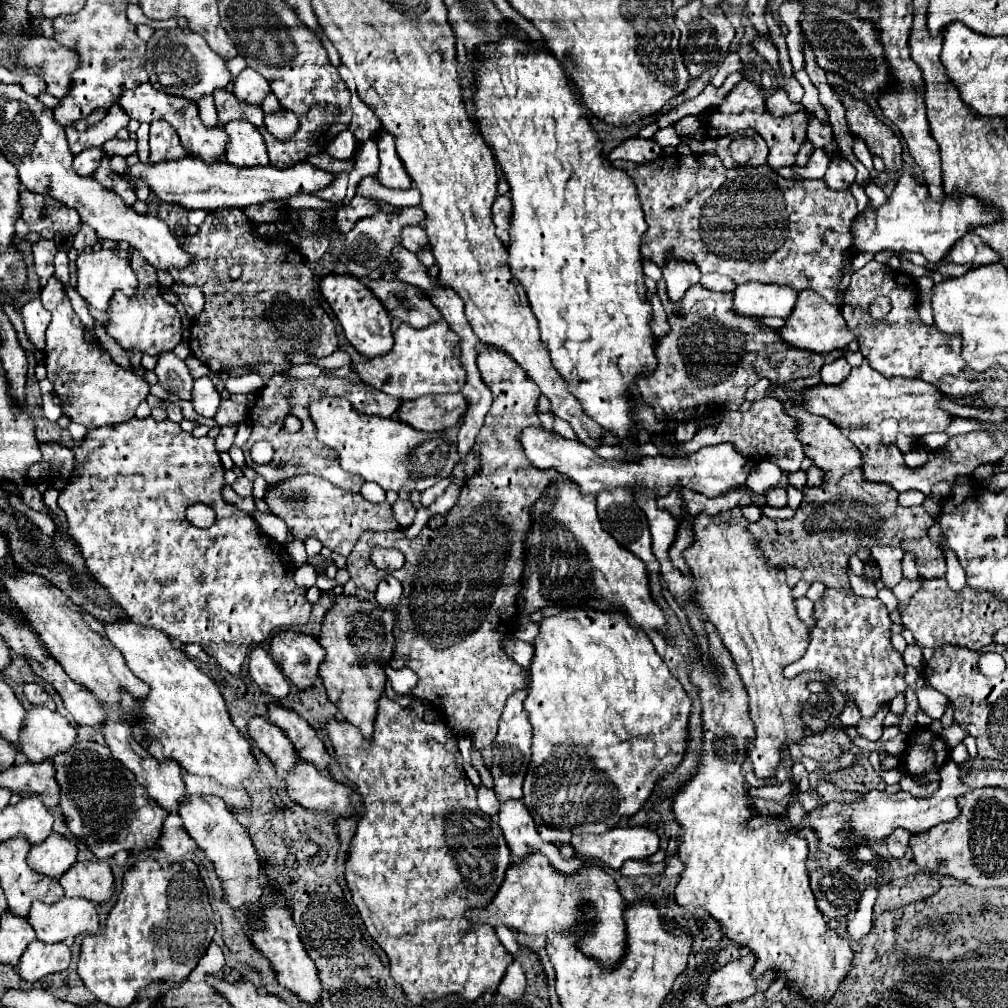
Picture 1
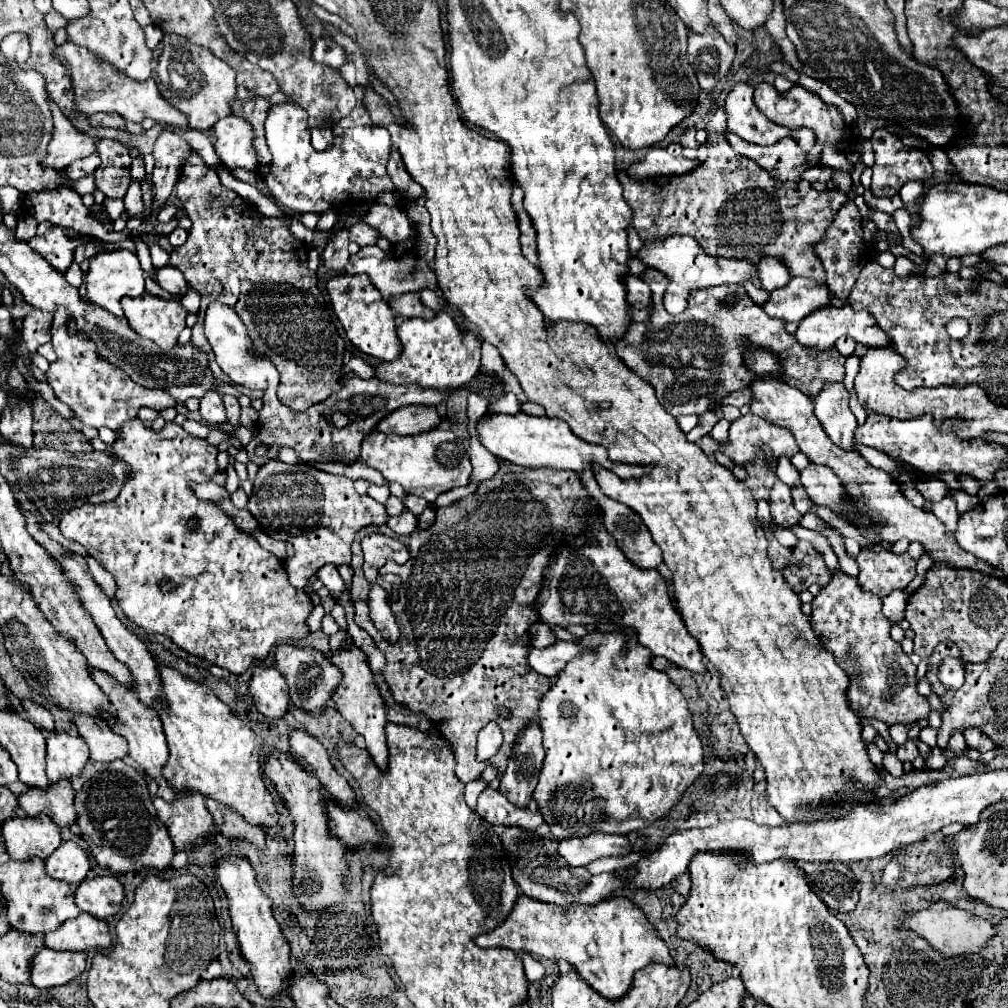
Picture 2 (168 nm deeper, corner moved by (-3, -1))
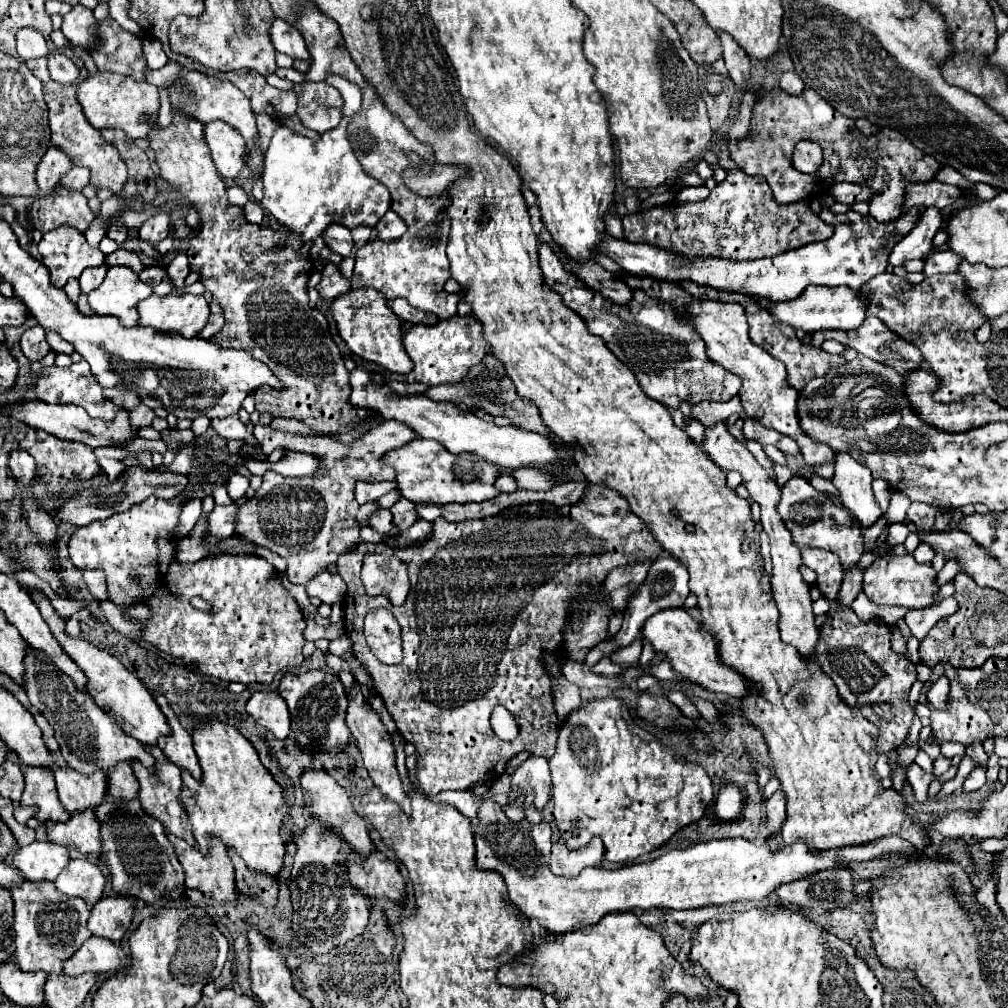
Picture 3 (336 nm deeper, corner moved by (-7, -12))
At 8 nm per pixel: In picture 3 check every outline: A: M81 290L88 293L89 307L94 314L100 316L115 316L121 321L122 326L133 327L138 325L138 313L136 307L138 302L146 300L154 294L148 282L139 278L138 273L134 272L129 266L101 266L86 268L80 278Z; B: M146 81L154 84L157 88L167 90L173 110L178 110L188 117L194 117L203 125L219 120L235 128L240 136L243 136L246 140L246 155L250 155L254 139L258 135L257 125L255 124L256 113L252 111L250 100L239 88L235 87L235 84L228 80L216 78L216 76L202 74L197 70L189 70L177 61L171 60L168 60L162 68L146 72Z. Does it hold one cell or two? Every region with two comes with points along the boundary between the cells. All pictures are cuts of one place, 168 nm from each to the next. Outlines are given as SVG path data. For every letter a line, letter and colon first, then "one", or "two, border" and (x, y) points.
A: two, border (108, 267), (102, 282), (88, 293)
B: one

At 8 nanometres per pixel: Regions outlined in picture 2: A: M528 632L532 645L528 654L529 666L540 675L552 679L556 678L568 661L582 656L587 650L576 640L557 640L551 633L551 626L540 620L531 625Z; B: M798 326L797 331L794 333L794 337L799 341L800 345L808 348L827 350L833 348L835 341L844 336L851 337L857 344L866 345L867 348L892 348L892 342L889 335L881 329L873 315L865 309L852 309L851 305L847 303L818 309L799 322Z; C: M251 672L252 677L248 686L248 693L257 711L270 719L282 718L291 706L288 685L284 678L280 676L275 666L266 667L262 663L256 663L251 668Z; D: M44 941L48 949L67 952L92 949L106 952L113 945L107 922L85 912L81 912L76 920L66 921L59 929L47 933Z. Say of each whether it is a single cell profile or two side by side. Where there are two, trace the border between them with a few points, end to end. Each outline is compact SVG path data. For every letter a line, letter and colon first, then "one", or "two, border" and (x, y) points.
A: two, border (558, 640), (544, 648), (532, 647)
B: one
C: one
D: one

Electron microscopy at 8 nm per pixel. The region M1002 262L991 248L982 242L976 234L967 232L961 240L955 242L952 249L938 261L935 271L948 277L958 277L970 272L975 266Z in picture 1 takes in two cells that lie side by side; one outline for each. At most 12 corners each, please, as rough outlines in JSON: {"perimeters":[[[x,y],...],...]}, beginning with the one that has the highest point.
{"perimeters":[[[969,230],[943,262],[983,266],[1002,261]],[[938,261],[935,271],[948,277],[970,272],[972,264]]]}

